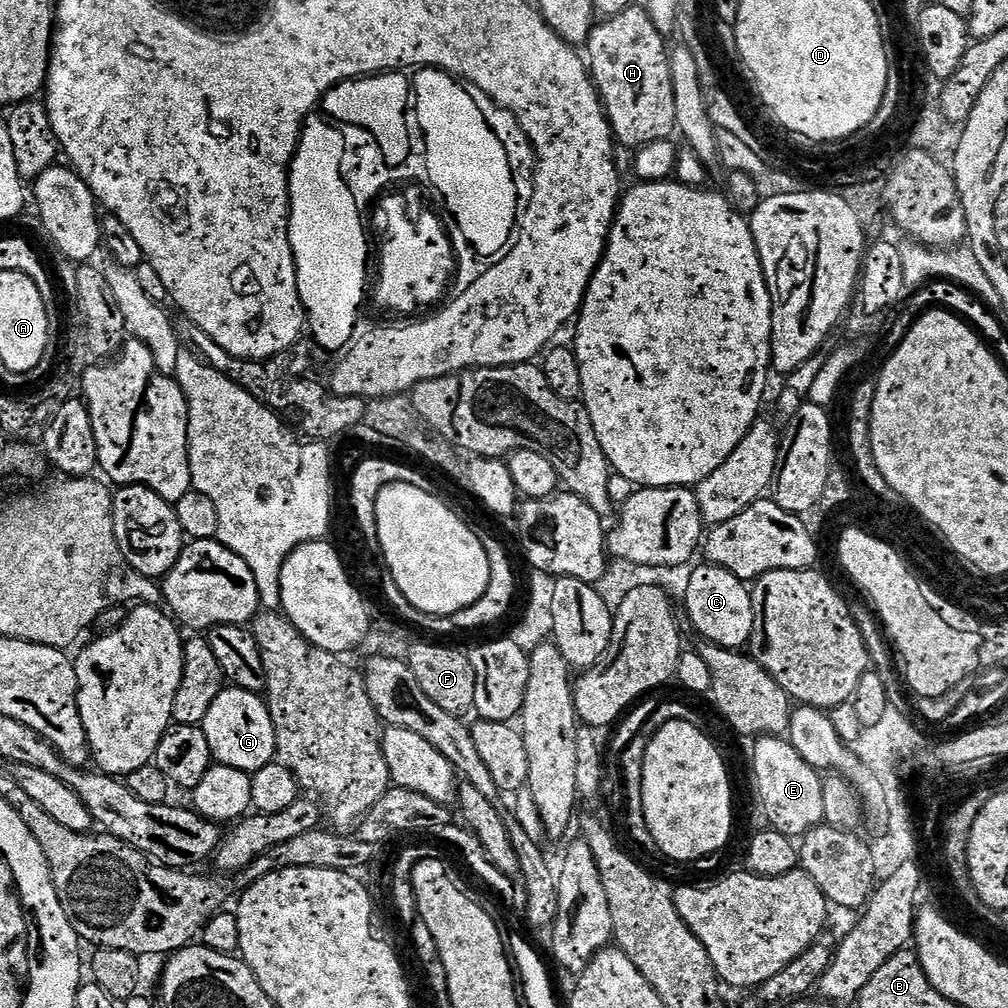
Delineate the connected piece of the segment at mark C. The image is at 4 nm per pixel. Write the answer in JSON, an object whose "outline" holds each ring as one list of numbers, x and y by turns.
{"outline":[[707,562,696,566,686,596,682,599,682,606,688,611,689,622,704,635,703,639,707,643,740,650,751,636,753,639,754,617,751,591,749,585,734,574,730,574,730,570]]}

